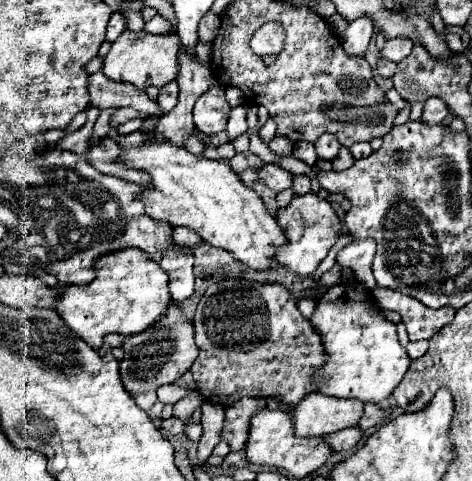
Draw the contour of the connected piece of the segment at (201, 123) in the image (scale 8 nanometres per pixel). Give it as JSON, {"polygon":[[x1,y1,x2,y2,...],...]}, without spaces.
{"polygon":[[212,86,194,106,194,126,204,134,218,134,226,128,232,108,224,98,222,86]]}

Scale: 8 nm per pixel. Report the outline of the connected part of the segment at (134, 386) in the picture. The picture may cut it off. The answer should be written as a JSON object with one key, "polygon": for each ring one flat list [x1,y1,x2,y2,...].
{"polygon":[[170,304,168,312,154,324,154,328,146,328,136,336,126,336,122,340,122,350,124,358,120,360,120,378,126,392,132,396,156,390,164,384,174,384,190,370,198,356,192,320,184,316,180,304]]}

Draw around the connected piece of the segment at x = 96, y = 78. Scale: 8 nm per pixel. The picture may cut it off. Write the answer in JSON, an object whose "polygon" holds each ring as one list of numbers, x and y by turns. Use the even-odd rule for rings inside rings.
{"polygon":[[96,72,88,78,88,88,90,88,90,104,98,110,132,106,134,110,154,118,160,118,164,114,160,112,158,102,152,100,144,90,138,90,130,82,114,82,102,72]]}

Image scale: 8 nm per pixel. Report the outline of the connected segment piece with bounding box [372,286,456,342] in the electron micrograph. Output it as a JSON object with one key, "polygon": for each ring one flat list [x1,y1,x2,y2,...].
{"polygon":[[376,286,372,290,372,296,380,308,400,312,402,322,406,324,406,330,408,330,408,338,412,342,430,340,432,334,436,334,442,326,450,324,454,320,454,314,456,314,454,308,444,306,440,310,432,310,432,308,420,304,412,296,406,296,406,294,396,292,396,290,380,288,380,286]]}

